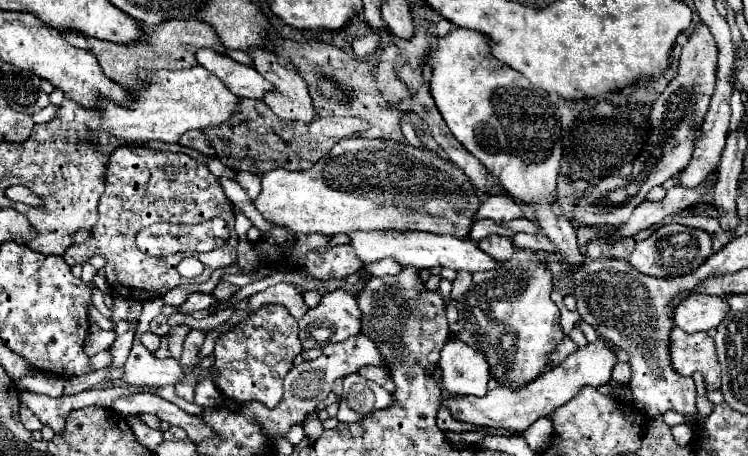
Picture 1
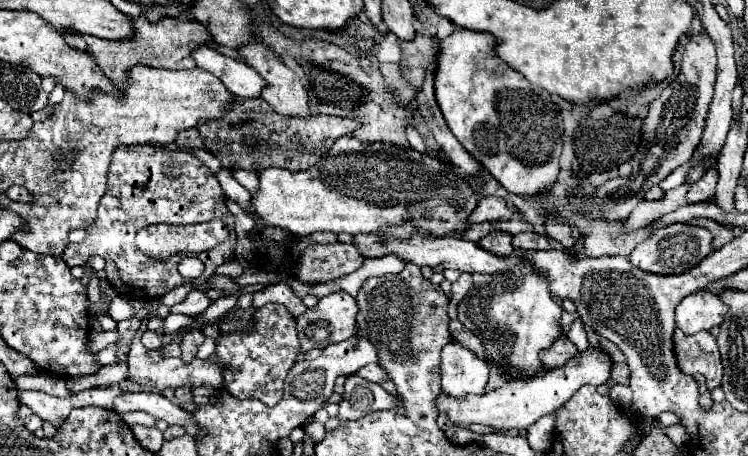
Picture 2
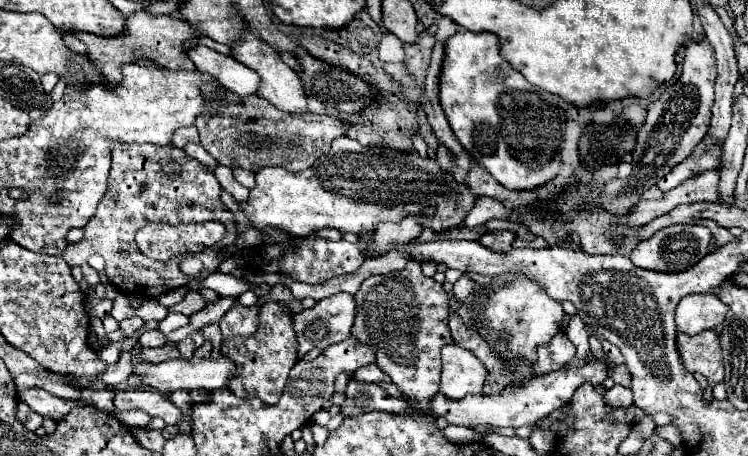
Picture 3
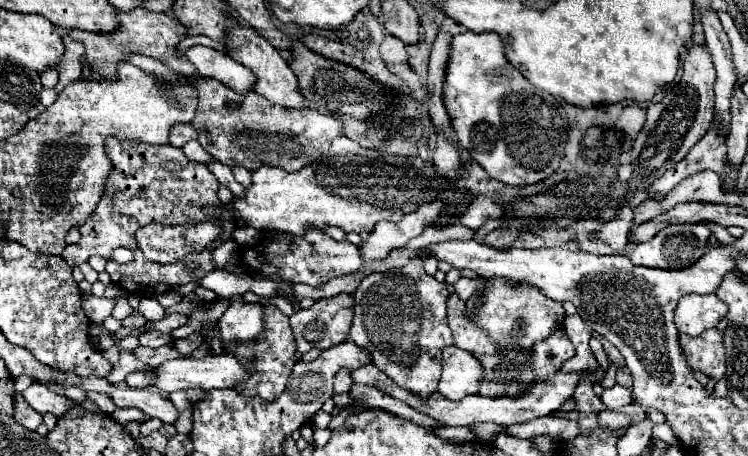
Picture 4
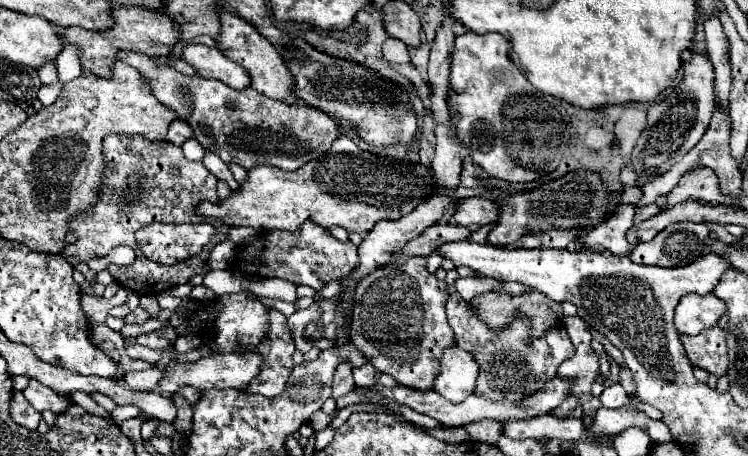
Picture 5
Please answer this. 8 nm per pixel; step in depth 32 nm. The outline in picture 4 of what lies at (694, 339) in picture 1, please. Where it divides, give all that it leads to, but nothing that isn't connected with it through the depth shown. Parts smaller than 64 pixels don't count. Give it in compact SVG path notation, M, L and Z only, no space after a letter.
M712 328L702 332L700 336L688 336L680 334L680 346L686 358L688 368L692 372L702 372L712 380L720 380L726 372L724 368L724 344L722 344L722 332Z

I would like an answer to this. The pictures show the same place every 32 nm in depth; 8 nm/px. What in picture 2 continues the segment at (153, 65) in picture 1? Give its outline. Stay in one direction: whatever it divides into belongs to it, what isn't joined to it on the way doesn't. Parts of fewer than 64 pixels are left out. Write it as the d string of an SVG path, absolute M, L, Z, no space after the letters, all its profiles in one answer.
M132 18L136 36L132 40L102 40L94 36L84 36L88 44L88 52L96 58L102 72L120 88L124 86L124 76L128 68L134 68L136 64L148 66L148 68L168 68L168 70L184 70L194 68L192 52L198 46L206 46L213 41L208 28L200 26L196 20L178 20L178 18L166 18L160 22L148 22L144 18Z

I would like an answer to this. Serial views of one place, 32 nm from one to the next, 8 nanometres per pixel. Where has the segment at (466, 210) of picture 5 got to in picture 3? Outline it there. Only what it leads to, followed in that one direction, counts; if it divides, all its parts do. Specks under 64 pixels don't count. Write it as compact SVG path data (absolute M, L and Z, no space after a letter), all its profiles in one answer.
M478 198L476 200L476 204L474 204L474 208L470 210L470 214L466 216L466 220L464 220L464 226L468 226L468 228L474 228L474 226L478 226L478 224L486 224L488 220L492 220L492 218L498 218L498 220L508 220L512 214L510 214L510 208L504 204L504 202L500 202L500 200L496 200L496 198Z

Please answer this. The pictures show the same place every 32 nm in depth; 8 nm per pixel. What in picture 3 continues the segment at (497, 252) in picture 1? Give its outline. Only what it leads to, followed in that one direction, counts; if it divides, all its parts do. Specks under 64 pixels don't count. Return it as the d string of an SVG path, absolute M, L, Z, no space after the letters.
M502 230L488 232L480 238L480 242L486 248L492 248L494 252L510 252L512 250L512 240L514 240L514 234L512 232L502 232Z

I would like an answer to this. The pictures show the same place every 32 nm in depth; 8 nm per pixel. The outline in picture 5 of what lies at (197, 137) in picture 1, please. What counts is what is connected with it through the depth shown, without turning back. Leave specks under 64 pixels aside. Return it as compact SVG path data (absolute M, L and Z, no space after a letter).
M174 120L174 122L170 124L170 130L168 130L166 140L168 140L168 142L172 142L172 144L176 144L176 146L182 146L188 138L194 138L192 128L190 128L186 122Z

